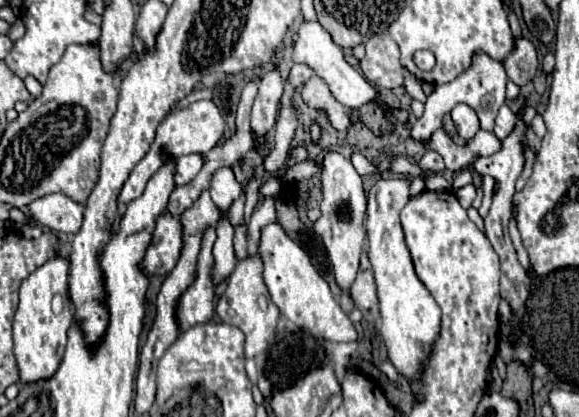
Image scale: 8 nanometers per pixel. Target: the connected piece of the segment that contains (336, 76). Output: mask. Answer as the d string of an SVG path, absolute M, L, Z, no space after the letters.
M312 20L312 22L302 22L300 24L300 30L298 30L298 40L294 44L294 50L292 50L292 60L294 64L306 64L310 66L320 78L326 80L326 84L330 86L330 92L332 96L346 104L346 106L356 106L360 108L362 104L368 104L372 100L378 98L378 90L354 68L350 66L346 60L344 60L344 54L342 54L342 48L338 44L334 44L332 36L320 26L318 20Z

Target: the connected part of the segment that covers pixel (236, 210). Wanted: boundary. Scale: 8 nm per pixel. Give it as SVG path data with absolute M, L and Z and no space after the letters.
M242 194L242 196L232 204L232 208L230 208L230 212L228 212L230 222L232 222L234 226L244 224L244 200L246 200L246 196Z

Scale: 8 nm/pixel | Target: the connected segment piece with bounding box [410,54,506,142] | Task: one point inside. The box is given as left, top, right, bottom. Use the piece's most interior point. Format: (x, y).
(483, 87)

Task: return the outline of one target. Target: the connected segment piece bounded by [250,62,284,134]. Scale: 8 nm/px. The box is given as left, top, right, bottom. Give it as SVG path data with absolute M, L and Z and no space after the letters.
M274 62L274 68L268 70L260 78L258 96L252 106L250 126L256 134L266 134L274 126L276 116L278 116L278 100L282 96L282 90L284 90L284 80L280 76L278 62Z

